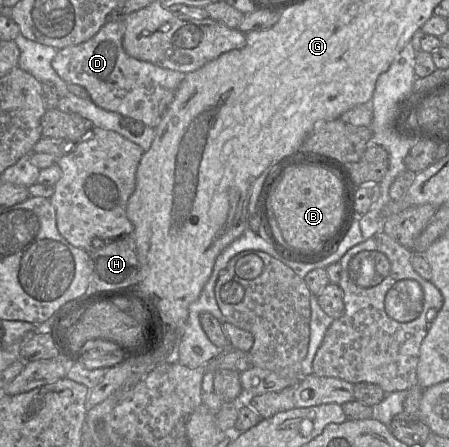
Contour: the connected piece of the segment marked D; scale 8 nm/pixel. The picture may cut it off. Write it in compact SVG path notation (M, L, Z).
M124 20L107 21L88 41L58 50L51 65L61 79L84 87L100 108L156 128L186 74L130 57L123 48Z

